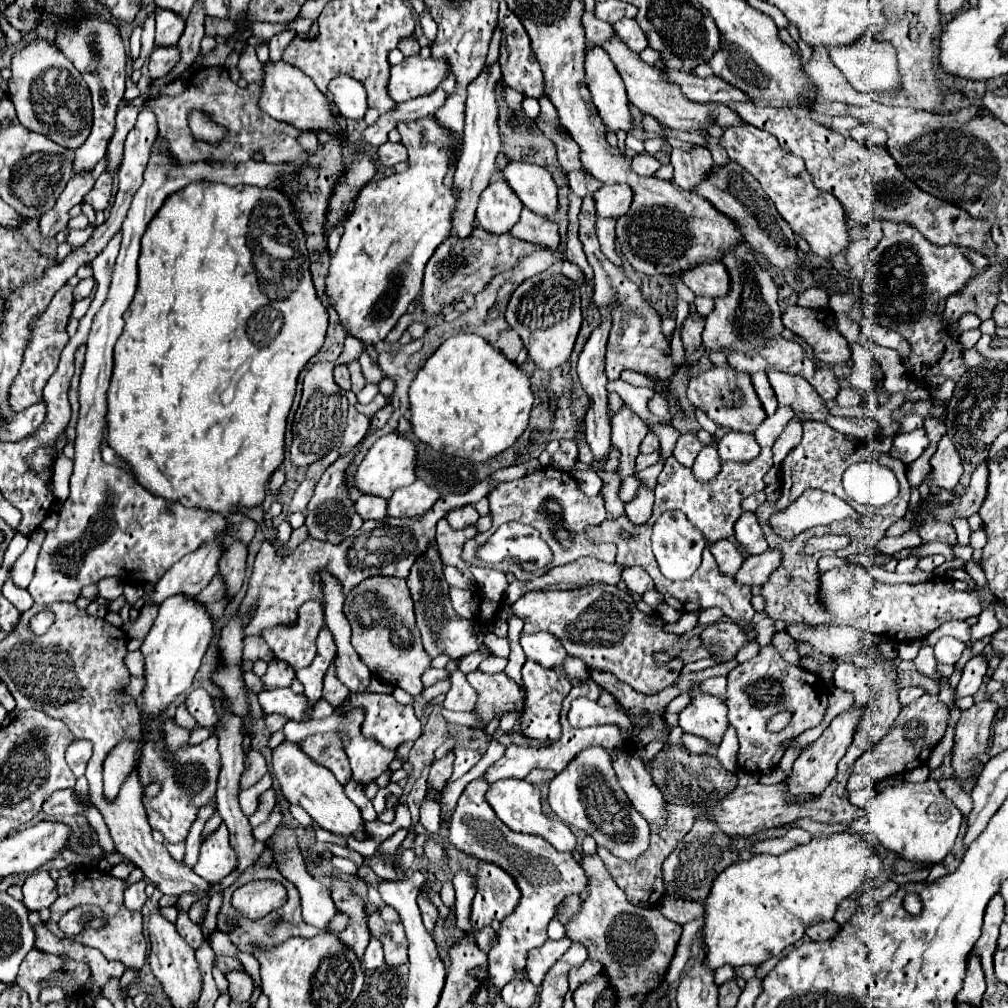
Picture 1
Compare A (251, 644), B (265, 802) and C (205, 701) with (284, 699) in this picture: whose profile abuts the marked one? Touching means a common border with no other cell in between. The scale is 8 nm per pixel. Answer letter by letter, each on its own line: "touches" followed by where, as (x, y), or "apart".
A: apart
B: apart
C: apart

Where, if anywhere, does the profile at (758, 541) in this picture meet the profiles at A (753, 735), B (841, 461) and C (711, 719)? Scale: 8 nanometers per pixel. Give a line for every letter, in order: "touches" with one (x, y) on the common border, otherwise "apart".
A: apart
B: touches (757, 520)
C: apart

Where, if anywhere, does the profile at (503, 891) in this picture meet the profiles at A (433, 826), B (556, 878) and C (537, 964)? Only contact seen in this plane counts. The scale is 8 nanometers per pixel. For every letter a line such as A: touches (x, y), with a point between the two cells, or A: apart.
A: apart
B: touches (515, 885)
C: apart

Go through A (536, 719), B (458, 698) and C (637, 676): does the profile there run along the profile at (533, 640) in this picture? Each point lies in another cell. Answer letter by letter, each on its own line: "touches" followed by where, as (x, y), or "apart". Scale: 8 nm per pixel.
A: touches (542, 665)
B: apart
C: touches (549, 633)

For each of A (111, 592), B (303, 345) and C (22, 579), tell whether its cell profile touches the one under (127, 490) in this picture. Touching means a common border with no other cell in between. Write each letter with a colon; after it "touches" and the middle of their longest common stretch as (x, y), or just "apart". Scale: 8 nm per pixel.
A: touches (111, 576)
B: touches (138, 270)
C: touches (36, 560)

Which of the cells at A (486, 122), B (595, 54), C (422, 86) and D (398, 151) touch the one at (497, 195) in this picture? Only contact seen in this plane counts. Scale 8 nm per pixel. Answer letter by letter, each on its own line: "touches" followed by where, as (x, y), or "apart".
A: touches (478, 201)
B: apart
C: apart
D: apart

